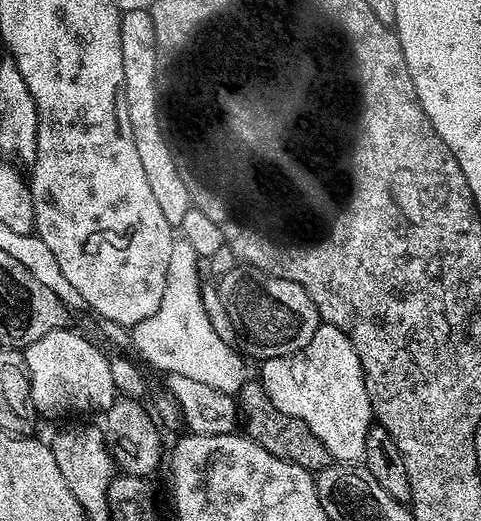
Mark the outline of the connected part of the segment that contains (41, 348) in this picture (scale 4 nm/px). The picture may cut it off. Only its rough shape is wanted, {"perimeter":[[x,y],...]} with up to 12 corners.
{"perimeter":[[72,328],[23,351],[37,415],[106,412],[109,355]]}

